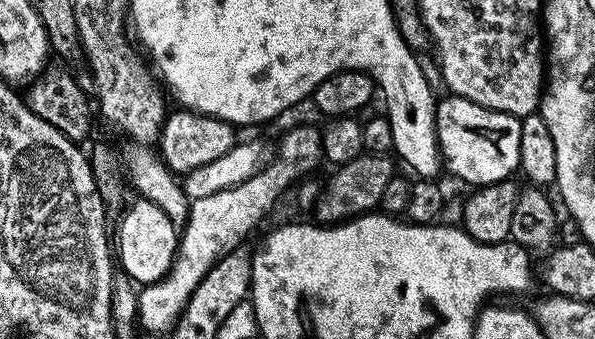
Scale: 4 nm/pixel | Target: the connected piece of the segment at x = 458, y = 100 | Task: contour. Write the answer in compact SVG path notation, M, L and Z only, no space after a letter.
M447 95L435 106L435 130L439 140L439 151L442 164L455 177L468 181L471 187L495 185L498 181L508 180L511 172L520 168L519 156L521 155L521 120L511 117L507 113L498 113L492 109L481 107L464 97Z

